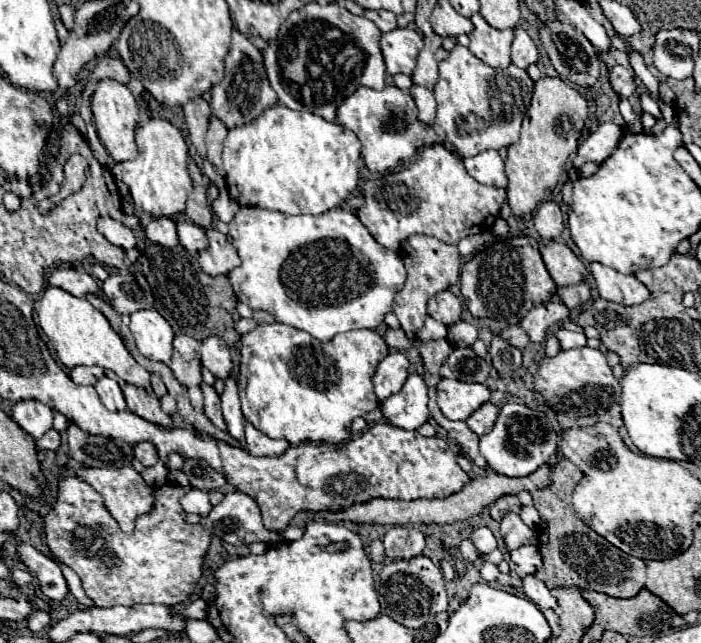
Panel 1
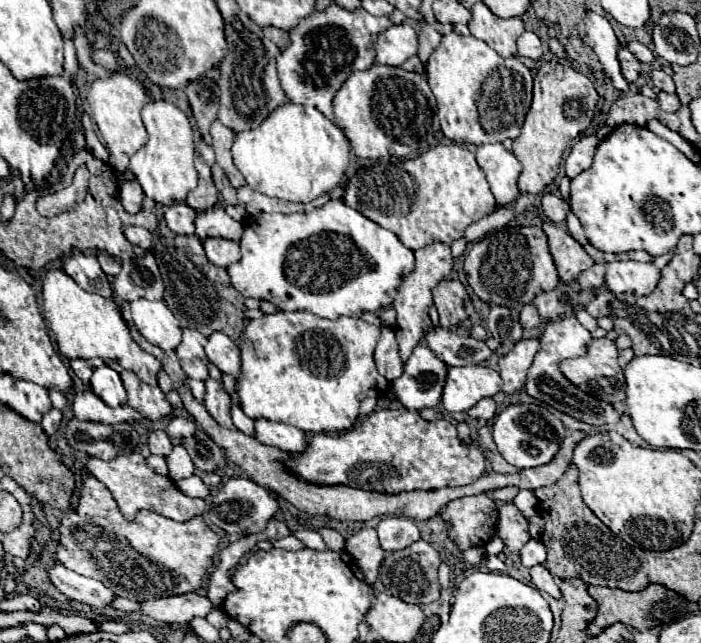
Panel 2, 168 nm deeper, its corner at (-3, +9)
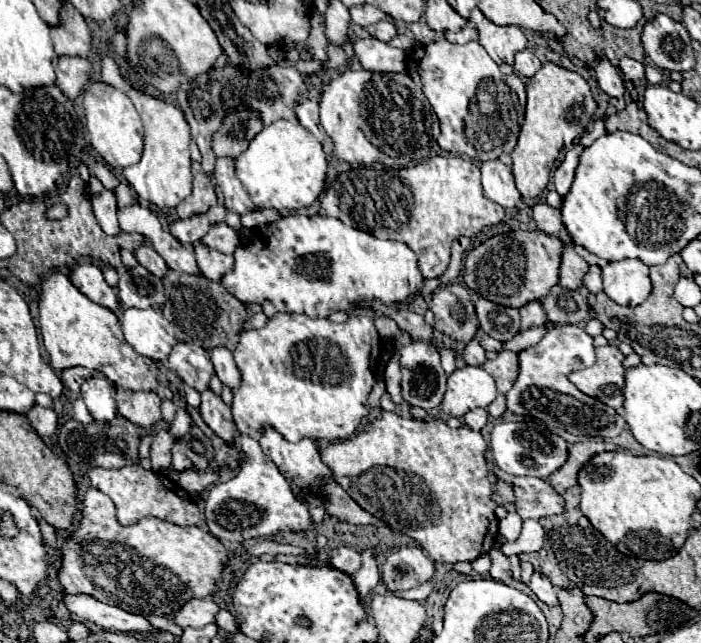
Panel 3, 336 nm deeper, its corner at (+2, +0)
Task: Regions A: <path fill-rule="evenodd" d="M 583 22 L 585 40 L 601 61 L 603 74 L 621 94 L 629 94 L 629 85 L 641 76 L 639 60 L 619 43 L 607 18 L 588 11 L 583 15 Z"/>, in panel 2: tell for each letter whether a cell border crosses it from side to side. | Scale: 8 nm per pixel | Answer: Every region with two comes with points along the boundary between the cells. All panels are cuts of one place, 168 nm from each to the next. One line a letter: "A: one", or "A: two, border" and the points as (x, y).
A: two, border (621, 45), (617, 50), (617, 59), (620, 74), (628, 85)

